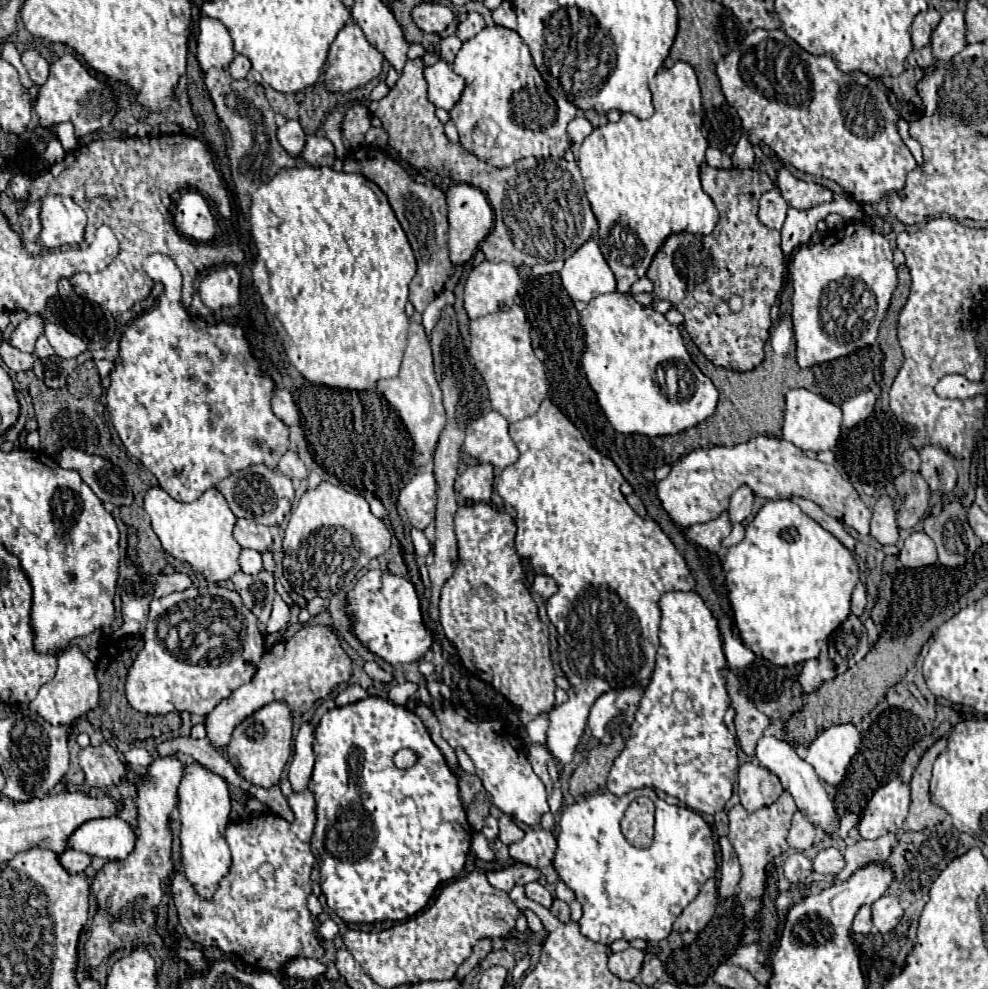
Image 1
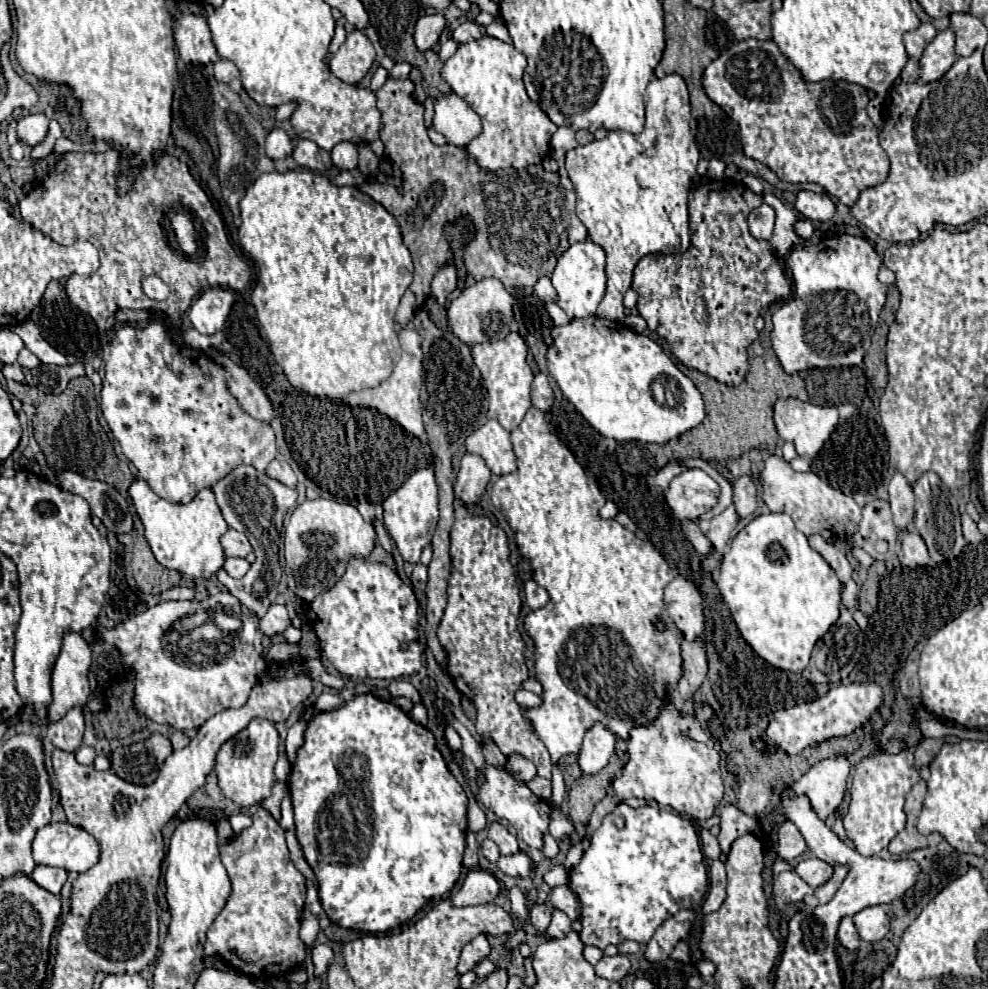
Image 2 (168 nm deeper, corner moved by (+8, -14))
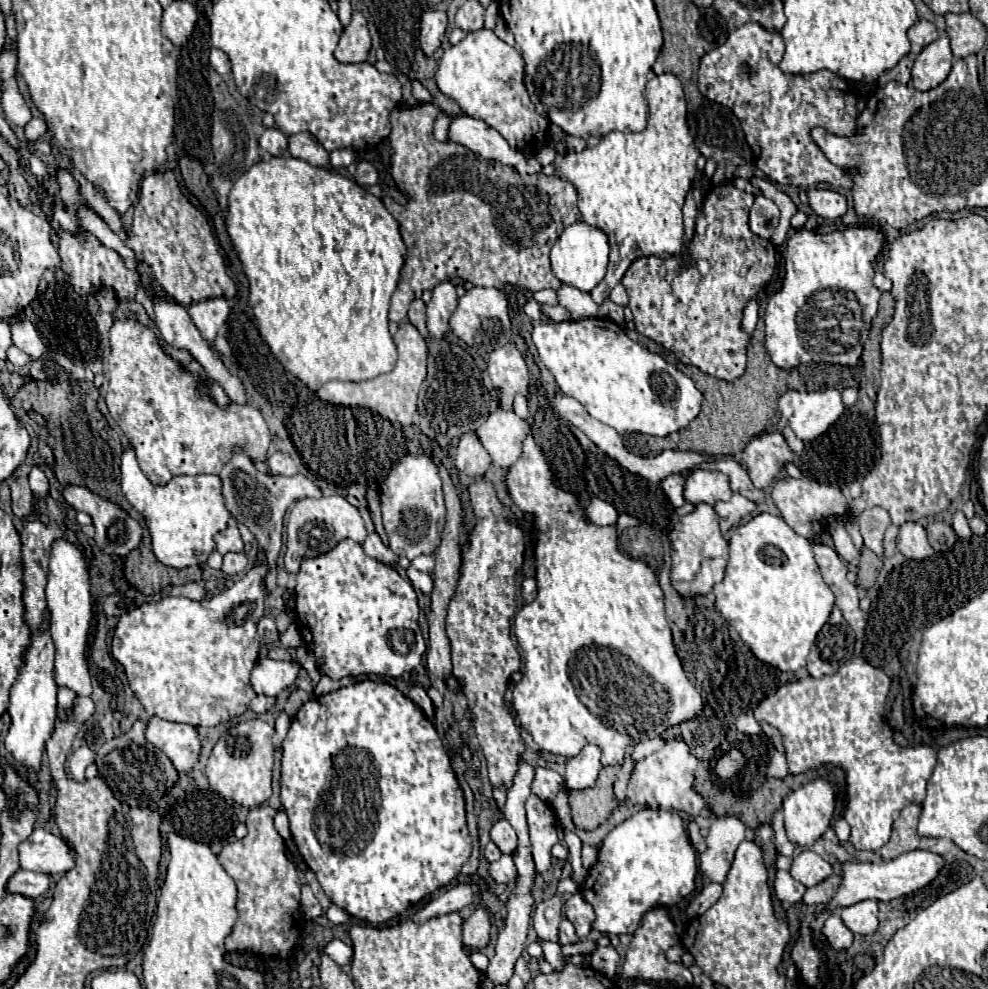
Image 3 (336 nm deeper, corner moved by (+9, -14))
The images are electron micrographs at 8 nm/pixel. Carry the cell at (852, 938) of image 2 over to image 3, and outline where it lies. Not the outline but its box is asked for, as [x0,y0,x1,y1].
[822,913,852,949]

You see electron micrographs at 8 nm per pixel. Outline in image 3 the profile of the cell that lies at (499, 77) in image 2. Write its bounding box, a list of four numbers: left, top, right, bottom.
[436,29,548,153]

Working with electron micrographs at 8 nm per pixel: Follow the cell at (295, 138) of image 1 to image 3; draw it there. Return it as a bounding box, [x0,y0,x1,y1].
[258,127,288,157]

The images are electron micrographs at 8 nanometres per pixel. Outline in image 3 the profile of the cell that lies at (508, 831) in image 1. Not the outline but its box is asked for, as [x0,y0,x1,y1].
[490,819,516,855]

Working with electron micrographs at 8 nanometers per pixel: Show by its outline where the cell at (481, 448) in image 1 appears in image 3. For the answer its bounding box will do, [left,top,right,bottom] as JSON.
[478,409,528,467]

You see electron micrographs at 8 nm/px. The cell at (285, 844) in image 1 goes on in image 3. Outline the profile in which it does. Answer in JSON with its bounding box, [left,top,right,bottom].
[218,805,302,957]

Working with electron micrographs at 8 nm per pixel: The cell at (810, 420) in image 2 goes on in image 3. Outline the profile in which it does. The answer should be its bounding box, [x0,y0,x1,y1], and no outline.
[778,389,844,441]

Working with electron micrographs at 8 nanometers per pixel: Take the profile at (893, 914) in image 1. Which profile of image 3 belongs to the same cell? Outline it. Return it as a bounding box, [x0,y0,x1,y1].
[840,899,878,935]

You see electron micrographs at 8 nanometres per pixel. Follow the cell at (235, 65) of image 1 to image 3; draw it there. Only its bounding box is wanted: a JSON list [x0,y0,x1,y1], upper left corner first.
[210,49,230,75]

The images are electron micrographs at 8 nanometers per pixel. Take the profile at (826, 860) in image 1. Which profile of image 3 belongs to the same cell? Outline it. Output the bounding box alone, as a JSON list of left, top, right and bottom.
[790,851,832,887]

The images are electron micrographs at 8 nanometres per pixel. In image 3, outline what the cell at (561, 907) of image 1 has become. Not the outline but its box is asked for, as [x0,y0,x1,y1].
[560,919,578,945]

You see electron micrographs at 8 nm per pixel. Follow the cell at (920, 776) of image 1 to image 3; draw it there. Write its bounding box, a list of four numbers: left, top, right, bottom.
[880,805,924,861]

